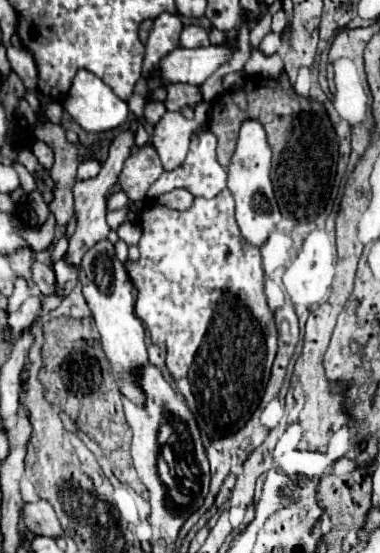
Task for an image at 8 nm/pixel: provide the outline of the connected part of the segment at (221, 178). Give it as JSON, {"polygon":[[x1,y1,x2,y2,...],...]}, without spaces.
{"polygon":[[206,129,204,133,200,133,200,135,194,135,192,137,192,143,190,143,190,153,188,153,188,157,186,157,186,163,182,165,182,167,178,167,178,171,170,171,170,173,162,173,152,185,150,185,150,189,148,189,148,199,156,199,156,197,160,197,162,193,168,193,168,191,172,191,172,189,176,189,176,187,184,187,184,189,188,189,192,195,196,195,196,197,206,197,206,199,210,199,210,197,214,197,214,195,218,195,224,187,226,187,226,179,228,179,228,173,226,173,226,169,218,163,218,159,216,159,216,137]]}

